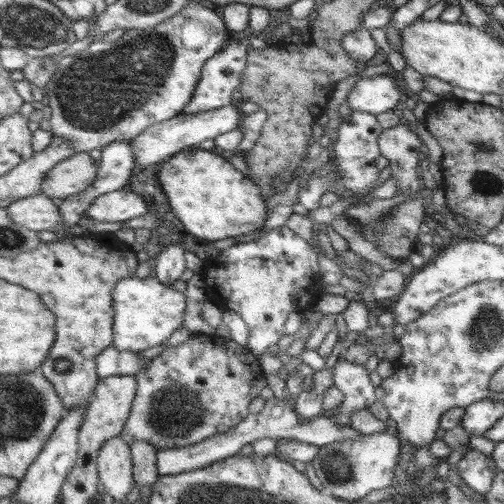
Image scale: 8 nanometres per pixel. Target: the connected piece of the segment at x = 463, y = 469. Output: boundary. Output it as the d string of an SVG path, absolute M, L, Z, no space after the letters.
M471 449L456 464L458 474L462 480L479 495L486 495L491 489L495 467L489 456L476 449Z

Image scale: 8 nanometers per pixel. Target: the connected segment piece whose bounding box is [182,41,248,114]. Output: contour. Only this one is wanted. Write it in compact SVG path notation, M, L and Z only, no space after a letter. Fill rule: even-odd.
M228 42L226 46L216 52L202 68L200 80L194 88L192 100L188 106L184 106L182 114L196 114L198 112L213 111L216 108L222 108L233 104L232 92L240 86L240 78L246 71L248 65L247 60L247 43L244 42Z

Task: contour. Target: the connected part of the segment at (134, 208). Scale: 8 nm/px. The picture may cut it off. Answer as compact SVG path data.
M131 189L107 192L90 203L82 218L94 218L96 222L124 222L130 218L142 216L150 209L142 196Z

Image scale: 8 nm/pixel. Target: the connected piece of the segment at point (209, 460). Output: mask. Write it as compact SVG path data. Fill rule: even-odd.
M289 399L266 400L264 408L258 413L248 413L244 420L223 433L216 433L202 442L184 446L184 448L170 448L157 450L157 468L159 475L178 475L182 472L208 467L214 462L236 455L242 446L252 444L260 438L297 440L312 444L316 447L326 446L334 441L344 439L358 439L360 432L356 432L351 424L338 426L329 416L319 415L312 419L302 419L294 412Z

